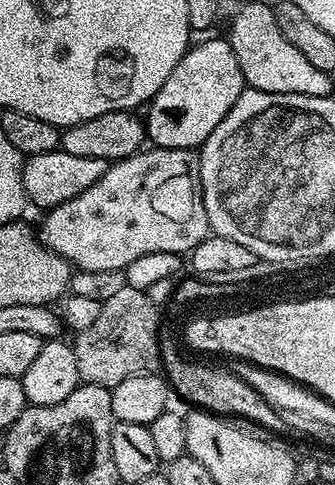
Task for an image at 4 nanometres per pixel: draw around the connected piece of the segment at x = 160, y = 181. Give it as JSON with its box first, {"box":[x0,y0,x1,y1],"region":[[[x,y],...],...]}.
{"box":[39,146,211,270],"region":[[[149,146],[140,152],[136,152],[134,156],[128,156],[122,160],[114,160],[106,167],[103,178],[99,178],[99,182],[95,182],[95,186],[87,186],[87,190],[83,190],[83,194],[75,194],[75,198],[71,198],[71,202],[63,202],[59,206],[48,209],[44,216],[45,221],[42,222],[41,228],[39,227],[42,244],[50,248],[55,254],[59,254],[70,266],[77,270],[123,270],[131,262],[135,262],[135,258],[139,258],[143,254],[188,254],[193,251],[195,246],[199,246],[199,242],[203,242],[211,232],[207,210],[203,202],[201,158],[191,148],[158,148]]]}

